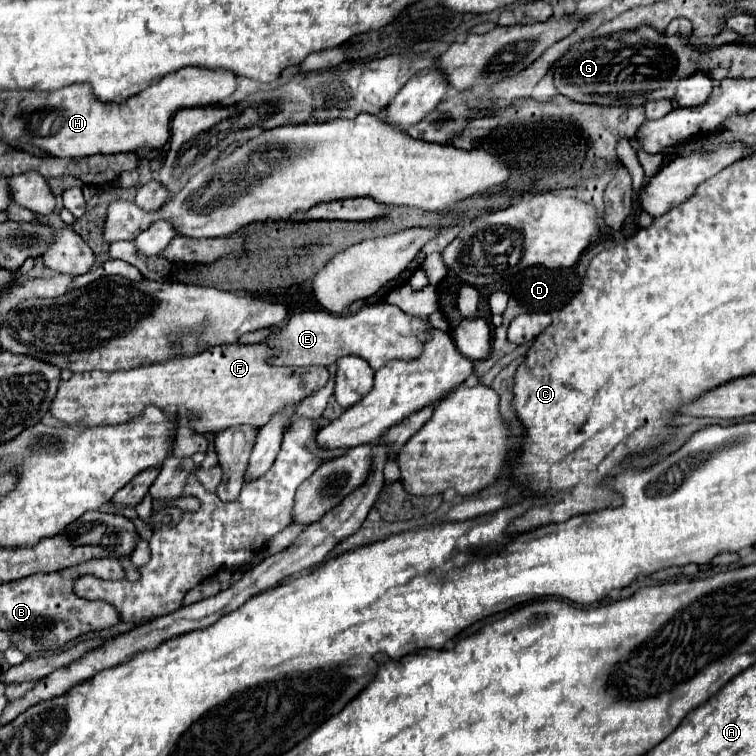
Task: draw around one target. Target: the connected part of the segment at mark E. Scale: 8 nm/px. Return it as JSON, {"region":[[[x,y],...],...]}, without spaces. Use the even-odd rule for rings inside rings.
{"region":[[[390,303],[366,305],[358,313],[352,315],[332,315],[328,311],[304,311],[290,317],[286,327],[278,329],[274,337],[266,343],[280,349],[280,355],[272,359],[274,365],[294,365],[294,367],[310,367],[322,365],[328,367],[336,363],[340,357],[356,355],[370,363],[374,371],[386,365],[392,359],[414,361],[422,353],[422,345],[428,339],[430,325],[420,321],[418,317],[410,317],[402,313],[402,309]]]}

